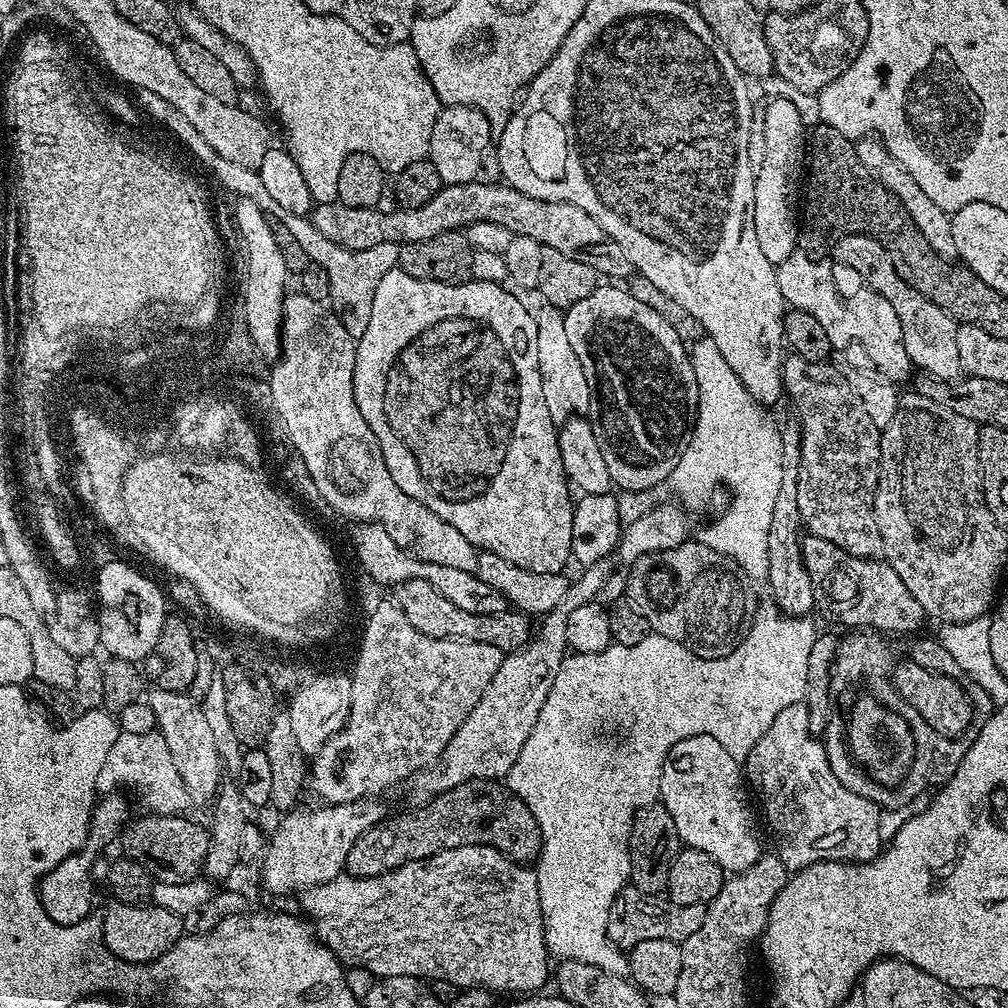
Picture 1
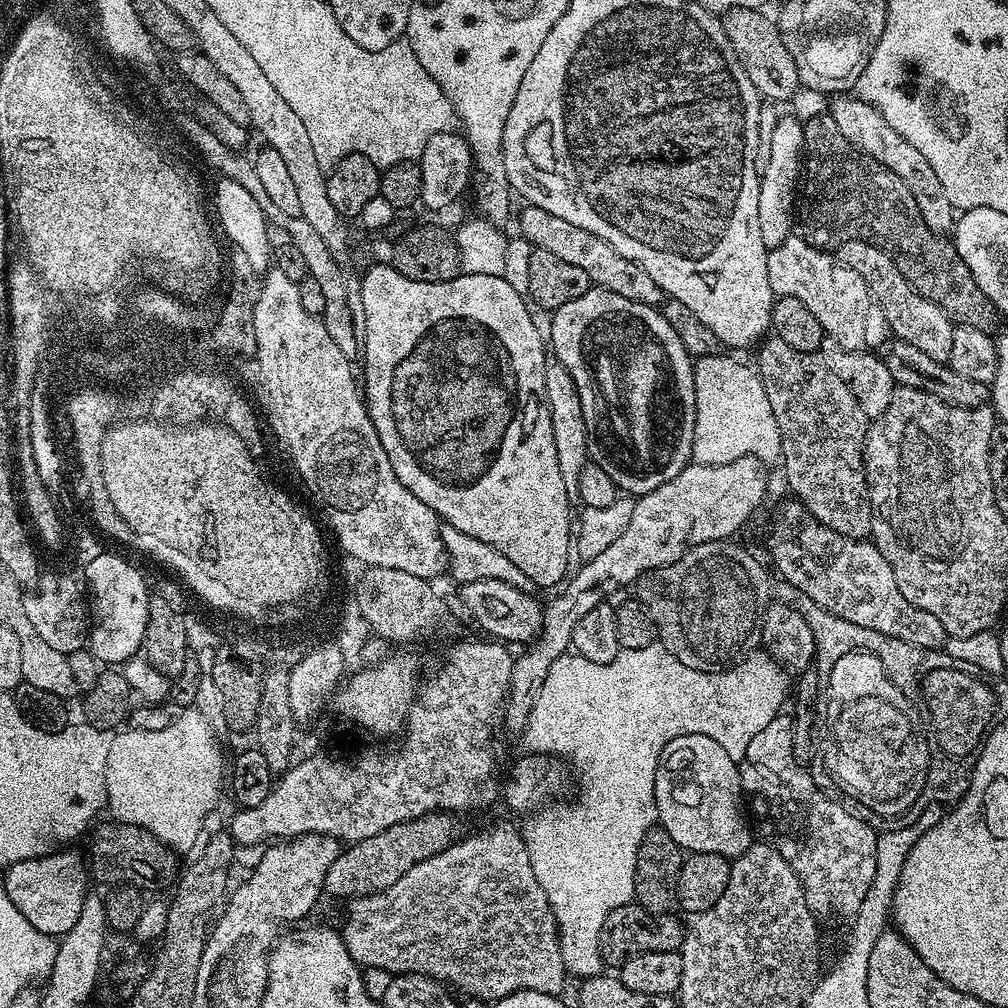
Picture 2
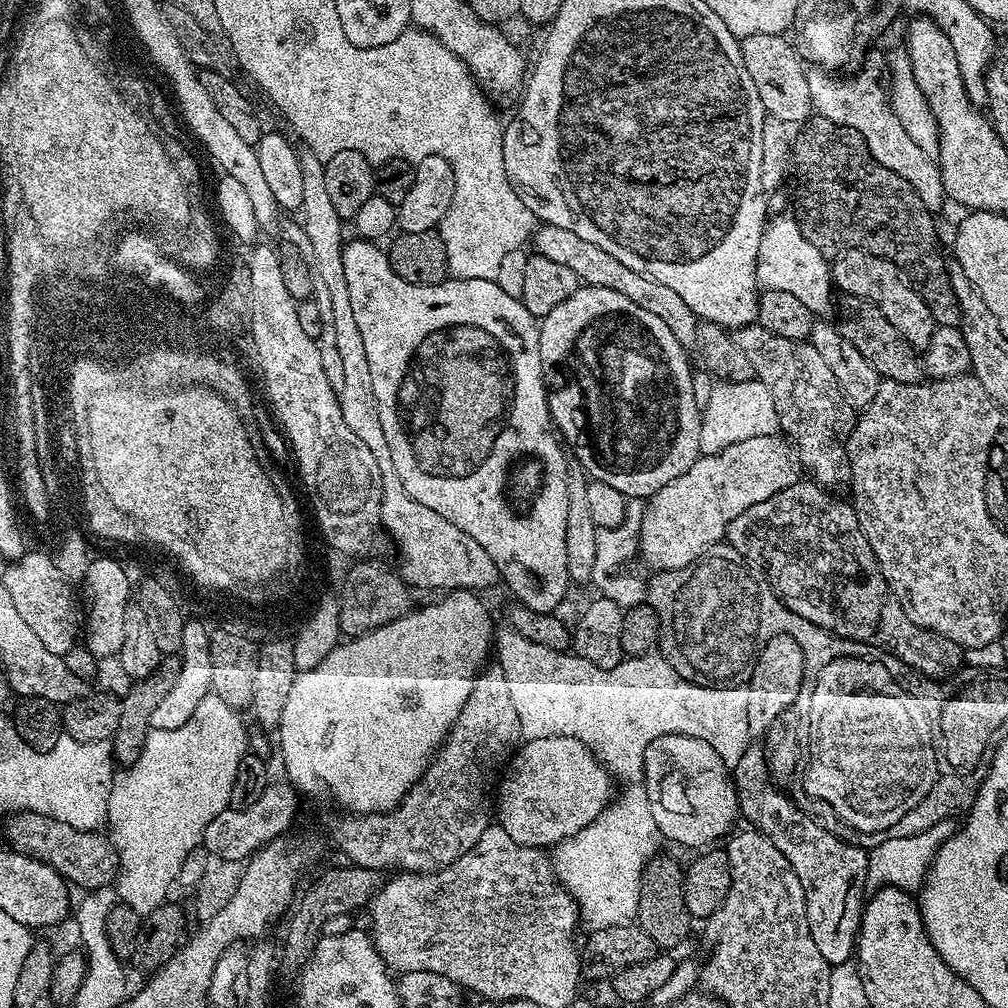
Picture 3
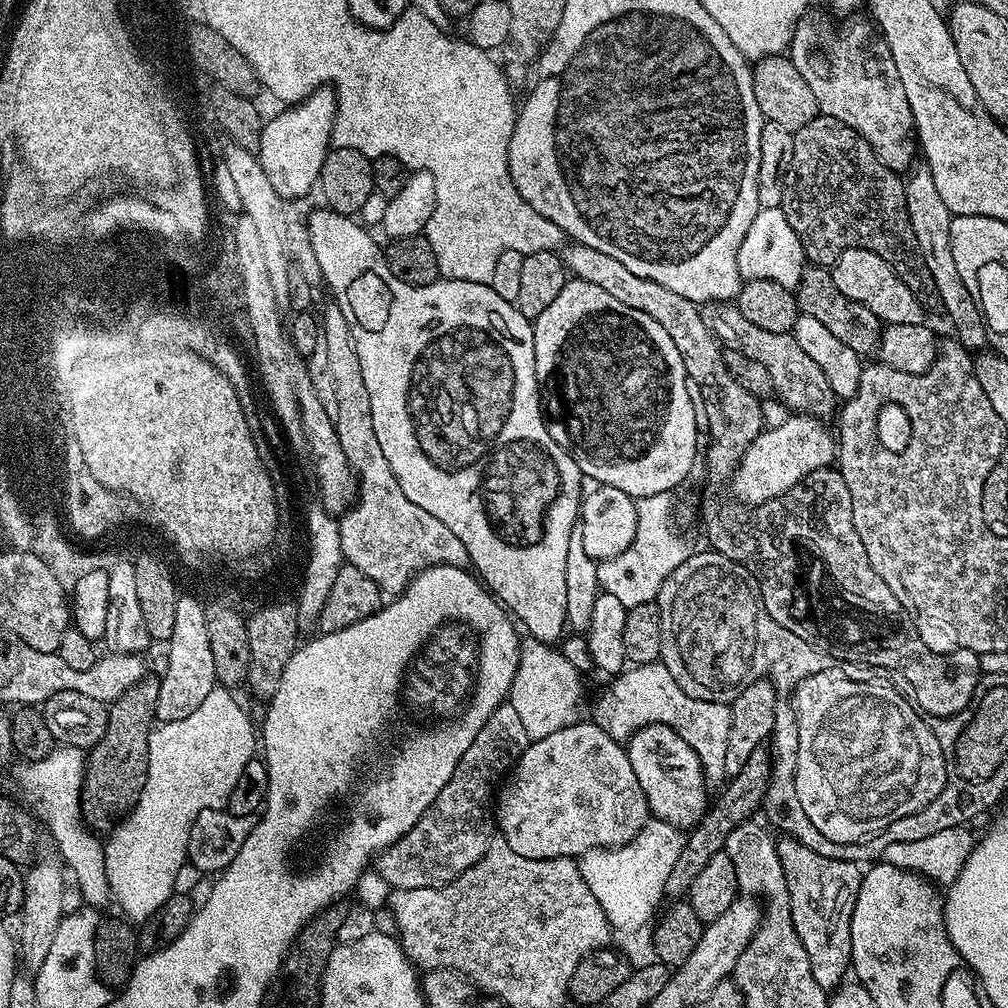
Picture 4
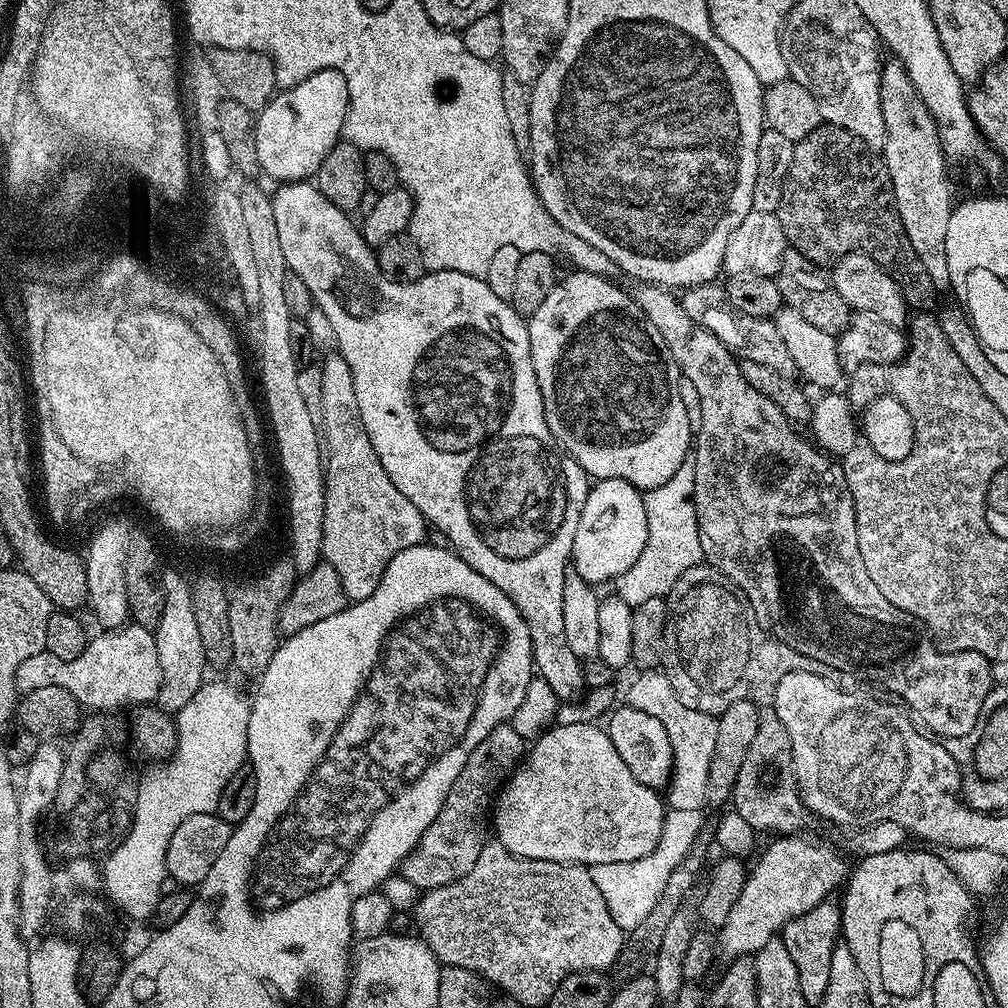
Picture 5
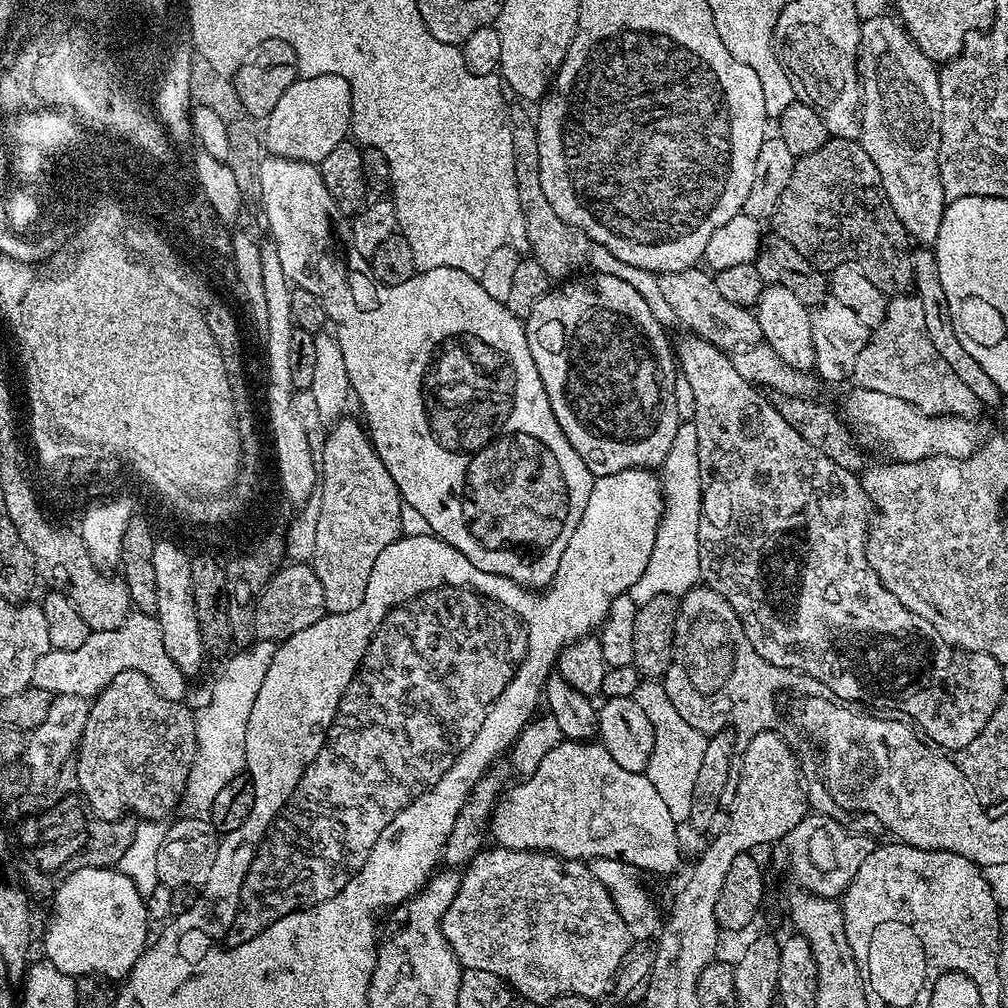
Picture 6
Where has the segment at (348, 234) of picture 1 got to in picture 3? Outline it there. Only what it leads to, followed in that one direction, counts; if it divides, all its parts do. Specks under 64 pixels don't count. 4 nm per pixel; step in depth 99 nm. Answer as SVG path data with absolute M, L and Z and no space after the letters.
M541 223L536 230L535 244L535 255L550 258L561 266L570 266L570 270L574 270L576 277L585 285L618 290L618 294L630 298L634 306L642 306L642 310L654 314L654 318L662 318L662 322L670 326L670 334L674 334L674 338L678 338L678 342L686 350L696 344L698 317L690 310L690 306L686 306L686 302L682 302L681 296L675 290L670 290L670 286L662 286L650 277L638 274L638 270L630 270L630 266L618 262L614 254L606 254L602 246L586 242L586 238L578 238L578 234L572 233L571 230L562 230L562 226Z

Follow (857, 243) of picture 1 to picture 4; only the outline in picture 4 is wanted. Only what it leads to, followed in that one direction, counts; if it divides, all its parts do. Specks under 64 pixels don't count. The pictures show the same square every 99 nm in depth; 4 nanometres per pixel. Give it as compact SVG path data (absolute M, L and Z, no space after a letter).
M843 248L838 258L830 266L834 286L846 298L854 298L854 302L862 302L866 310L874 310L874 314L885 325L889 324L923 324L926 320L926 309L910 294L910 286L898 278L898 274L886 262L886 258L878 258L874 250L861 248Z

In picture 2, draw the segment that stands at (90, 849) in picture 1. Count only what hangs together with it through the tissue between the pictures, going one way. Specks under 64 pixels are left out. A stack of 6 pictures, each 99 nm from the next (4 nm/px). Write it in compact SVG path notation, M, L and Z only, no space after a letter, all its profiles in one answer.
M53 850L46 856L35 856L29 860L20 860L12 864L3 873L2 886L18 906L22 918L41 932L53 938L61 938L73 929L82 911L83 900L88 895L89 885L80 884L80 875L86 872L86 860L83 855L68 850Z

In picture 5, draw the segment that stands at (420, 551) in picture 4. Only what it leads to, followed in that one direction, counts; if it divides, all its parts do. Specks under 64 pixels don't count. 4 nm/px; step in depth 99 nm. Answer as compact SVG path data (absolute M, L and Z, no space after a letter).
M333 354L322 362L322 379L323 379L323 419L322 427L322 444L326 449L326 487L324 489L324 550L323 559L338 574L338 578L342 582L344 592L347 594L349 601L365 600L370 594L374 594L374 590L380 584L382 574L386 570L386 566L390 561L398 555L399 552L414 546L415 544L425 543L424 528L426 529L426 521L424 515L418 510L418 506L414 506L414 502L410 502L410 498L406 498L406 494L402 494L402 490L398 490L398 486L394 486L394 482L390 482L390 478L386 474L386 470L382 470L382 462L378 458L378 454L374 450L374 446L370 442L370 438L366 434L366 430L362 426L362 414L358 414L358 394L354 394L354 374L350 374L350 366L346 364L346 358L339 354Z

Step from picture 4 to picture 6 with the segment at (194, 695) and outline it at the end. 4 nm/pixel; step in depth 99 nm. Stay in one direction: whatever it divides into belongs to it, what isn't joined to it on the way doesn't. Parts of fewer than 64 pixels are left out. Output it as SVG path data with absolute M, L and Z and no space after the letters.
M160 541L153 547L152 561L154 562L154 586L158 586L158 606L154 615L162 630L162 646L166 646L166 654L170 654L178 670L182 670L189 678L195 677L195 672L199 673L202 669L203 650L202 634L198 630L198 614L194 614L194 594L190 582L191 555L179 544Z

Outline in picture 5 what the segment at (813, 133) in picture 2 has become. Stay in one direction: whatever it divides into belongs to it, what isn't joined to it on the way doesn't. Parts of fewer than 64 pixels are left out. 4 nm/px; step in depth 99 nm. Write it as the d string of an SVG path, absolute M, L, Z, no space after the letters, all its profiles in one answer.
M821 123L819 128L815 128L813 132L806 134L806 138L795 141L795 145L794 162L790 162L790 170L786 174L786 182L782 186L782 202L778 202L778 210L775 212L778 222L782 226L782 234L787 247L793 252L802 254L807 260L814 262L818 266L831 266L851 252L866 254L870 258L874 258L874 262L878 262L878 266L882 266L891 274L894 282L902 290L904 301L913 313L932 312L937 307L936 295L938 295L938 289L935 282L930 278L930 274L926 274L926 266L922 266L922 261L919 260L918 254L914 254L914 246L910 246L910 238L906 238L906 226L902 226L902 218L896 209L896 199L894 198L894 190L890 182L890 174L886 170L883 159L862 138L858 138L850 130L839 128L833 124Z

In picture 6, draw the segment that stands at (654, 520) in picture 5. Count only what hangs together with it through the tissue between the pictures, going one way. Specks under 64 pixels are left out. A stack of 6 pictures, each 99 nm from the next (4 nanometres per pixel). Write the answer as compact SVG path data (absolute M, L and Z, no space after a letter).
M682 422L674 434L670 454L658 469L662 511L658 534L654 538L654 550L650 550L650 562L642 570L642 578L634 582L626 595L634 598L639 606L658 598L658 594L681 597L701 583L698 558L698 526L702 519L701 475L698 471L698 430L695 423Z

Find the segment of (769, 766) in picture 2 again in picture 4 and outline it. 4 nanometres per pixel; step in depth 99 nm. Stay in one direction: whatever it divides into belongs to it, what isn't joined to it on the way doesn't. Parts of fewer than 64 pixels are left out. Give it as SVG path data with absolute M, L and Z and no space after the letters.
M781 835L775 843L788 883L794 928L809 955L811 973L819 986L835 990L845 983L852 963L850 922L862 879L861 865L822 857L790 835Z

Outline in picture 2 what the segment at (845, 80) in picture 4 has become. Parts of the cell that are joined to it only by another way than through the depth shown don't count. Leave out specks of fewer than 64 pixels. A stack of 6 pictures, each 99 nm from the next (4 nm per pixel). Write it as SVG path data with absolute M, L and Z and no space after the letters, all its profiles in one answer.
M848 94L837 95L833 100L836 101L830 108L830 114L834 122L838 122L842 138L846 138L846 142L850 142L864 155L898 174L902 182L906 182L906 190L914 194L914 202L918 202L918 214L922 214L922 222L926 222L930 230L941 234L951 233L954 228L954 209L942 190L942 184L938 182L938 176L931 169L930 162L926 162L926 158L922 158L922 154L918 154L918 150L914 150L914 146L910 146L910 142L906 142L894 130L894 126L890 126L890 122L886 122L886 118L882 118L882 114L874 105Z

